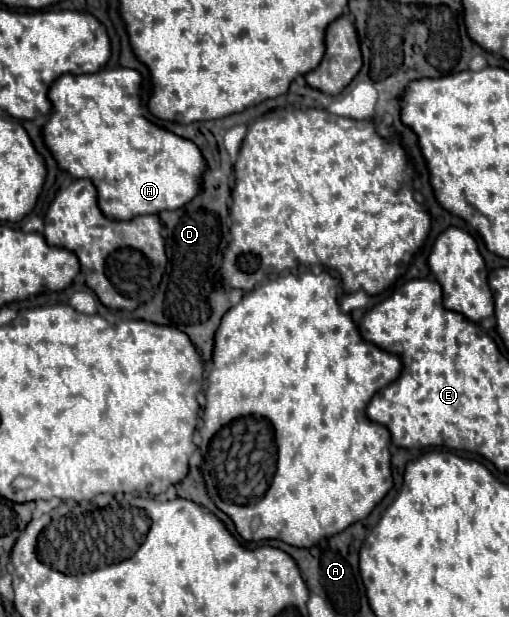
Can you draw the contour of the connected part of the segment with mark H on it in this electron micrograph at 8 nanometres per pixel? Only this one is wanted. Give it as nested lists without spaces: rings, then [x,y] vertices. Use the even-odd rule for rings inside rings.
[[[131,68],[99,70],[95,74],[65,74],[49,90],[53,102],[53,116],[43,128],[45,144],[53,152],[61,168],[75,178],[91,178],[99,192],[99,208],[113,220],[131,220],[139,214],[159,214],[163,210],[177,210],[201,192],[201,176],[207,172],[207,162],[199,146],[181,138],[141,114],[141,74]]]

